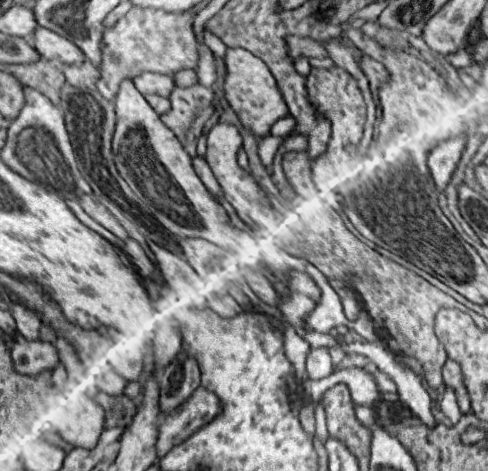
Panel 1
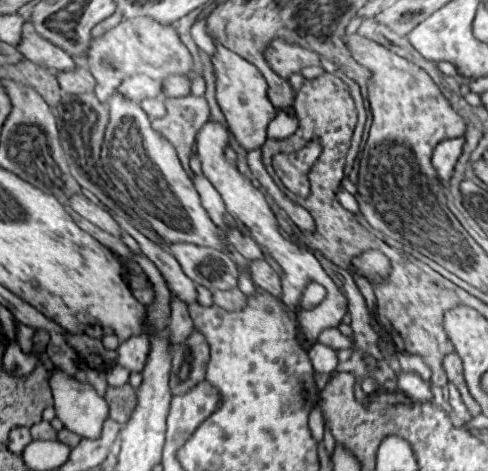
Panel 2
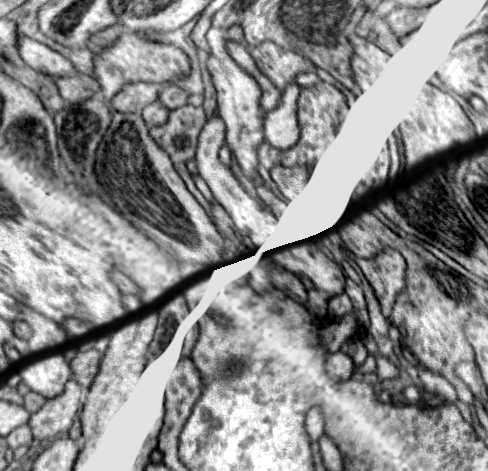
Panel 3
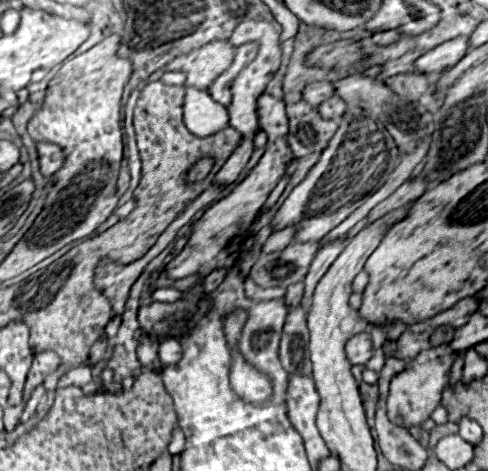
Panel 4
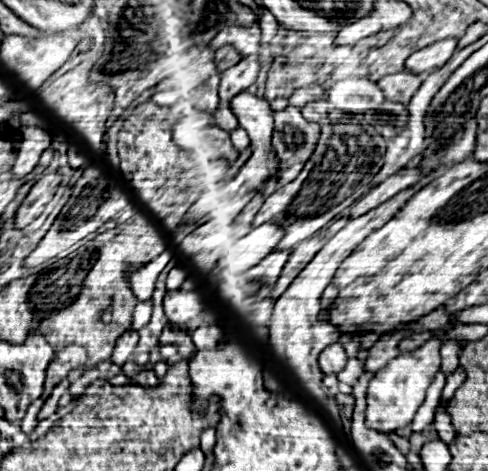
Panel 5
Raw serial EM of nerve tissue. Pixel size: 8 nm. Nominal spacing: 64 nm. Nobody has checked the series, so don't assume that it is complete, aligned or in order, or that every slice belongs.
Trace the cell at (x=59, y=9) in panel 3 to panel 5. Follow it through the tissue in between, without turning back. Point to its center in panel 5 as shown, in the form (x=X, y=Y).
(x=390, y=12)

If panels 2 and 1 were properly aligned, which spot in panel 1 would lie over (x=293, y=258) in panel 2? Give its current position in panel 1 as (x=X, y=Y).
(x=285, y=262)

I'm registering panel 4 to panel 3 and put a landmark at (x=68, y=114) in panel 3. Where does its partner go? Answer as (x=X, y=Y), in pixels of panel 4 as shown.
(x=418, y=108)

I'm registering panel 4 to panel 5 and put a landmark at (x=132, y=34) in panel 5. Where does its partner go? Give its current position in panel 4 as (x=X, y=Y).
(x=145, y=15)

